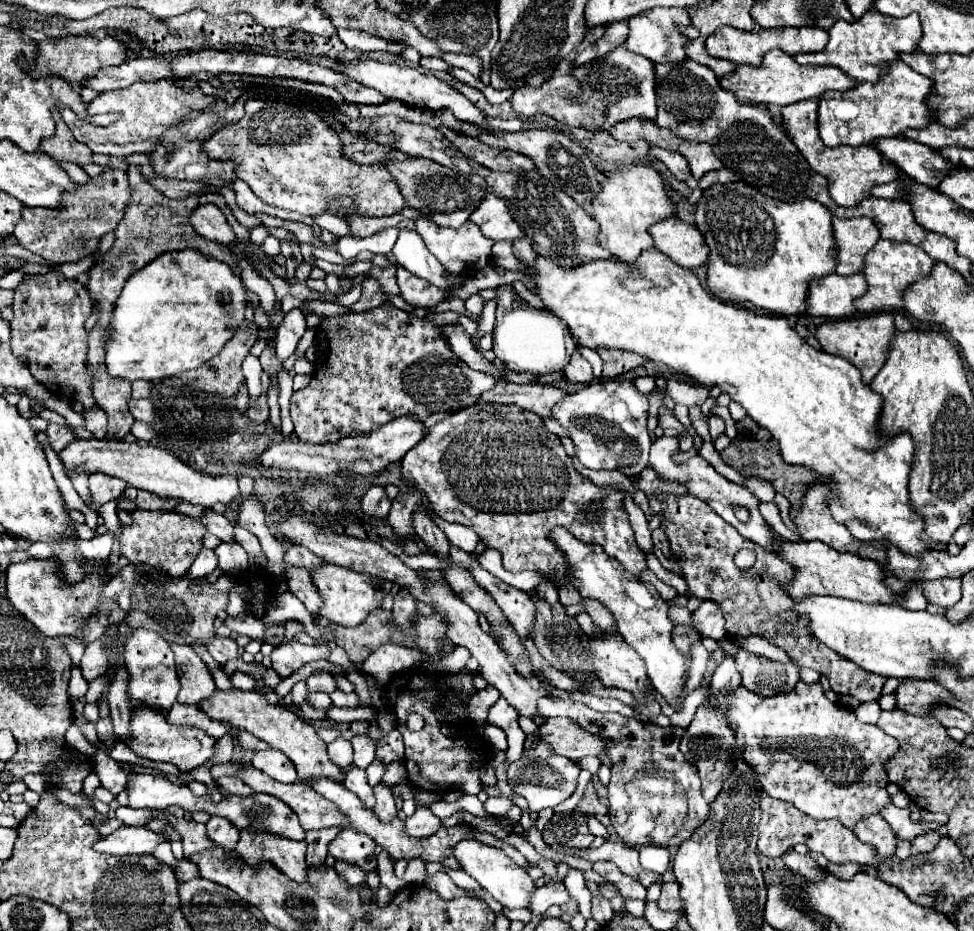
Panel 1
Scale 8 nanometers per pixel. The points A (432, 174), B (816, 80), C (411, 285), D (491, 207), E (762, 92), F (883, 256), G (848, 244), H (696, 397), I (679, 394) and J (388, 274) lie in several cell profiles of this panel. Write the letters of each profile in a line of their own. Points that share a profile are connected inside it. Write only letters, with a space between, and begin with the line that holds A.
A
B E
C
D
F
G
H I
J

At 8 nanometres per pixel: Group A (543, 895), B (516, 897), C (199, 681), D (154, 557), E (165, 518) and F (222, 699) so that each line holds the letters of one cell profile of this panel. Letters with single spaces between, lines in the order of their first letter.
A
B
C
D E
F

